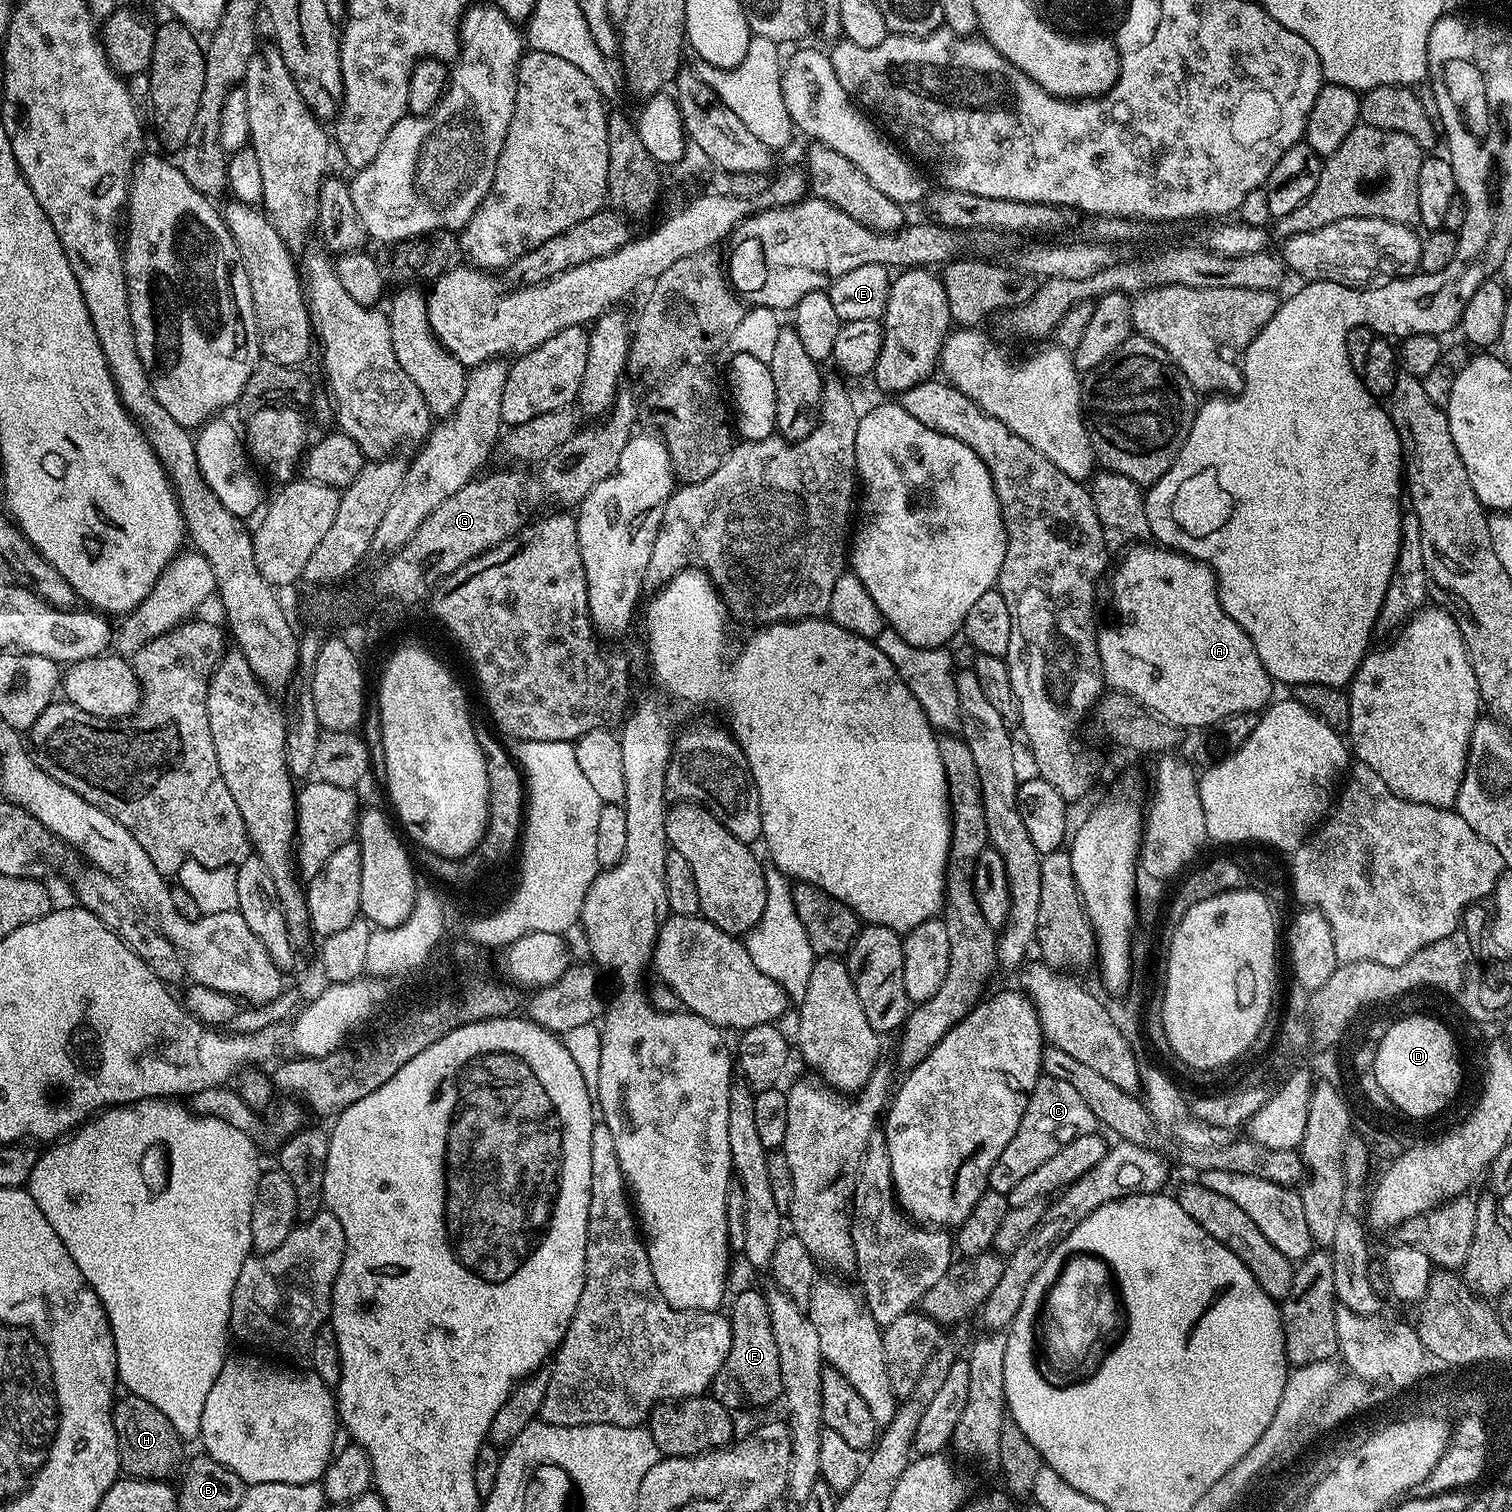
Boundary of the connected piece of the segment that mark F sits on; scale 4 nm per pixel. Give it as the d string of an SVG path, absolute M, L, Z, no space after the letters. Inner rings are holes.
M748 1288L732 1300L732 1341L730 1354L722 1362L722 1370L712 1380L711 1396L729 1410L736 1408L764 1408L781 1399L782 1370L778 1362L778 1345L774 1342L774 1326L770 1326L768 1298L763 1291Z

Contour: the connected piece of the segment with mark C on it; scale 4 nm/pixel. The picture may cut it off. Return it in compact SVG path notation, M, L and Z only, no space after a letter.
M1041 1075L1030 1094L1014 1138L1010 1138L1006 1150L998 1154L998 1162L994 1162L990 1170L989 1189L1007 1194L1014 1190L1014 1186L1018 1186L1018 1182L1022 1182L1022 1178L1034 1174L1034 1170L1038 1170L1042 1162L1050 1162L1050 1158L1054 1158L1054 1154L1058 1154L1062 1146L1074 1142L1074 1138L1082 1134L1097 1131L1097 1128L1098 1121L1094 1118L1094 1110L1090 1110L1090 1106L1082 1102L1078 1090L1074 1090L1070 1082L1058 1082L1058 1078Z

